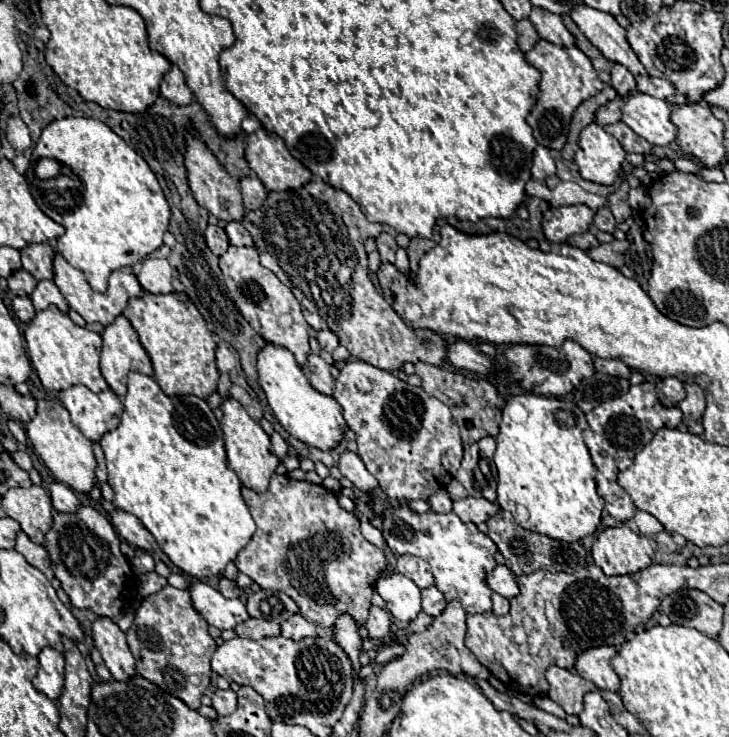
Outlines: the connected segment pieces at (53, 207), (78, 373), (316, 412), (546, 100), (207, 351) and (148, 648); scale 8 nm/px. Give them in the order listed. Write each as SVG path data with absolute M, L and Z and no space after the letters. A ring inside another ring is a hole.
M64 117L64 119L60 119L60 121L48 123L48 125L44 127L42 135L40 135L40 141L36 143L36 147L34 147L34 151L32 151L32 165L30 165L30 171L26 173L26 177L28 177L28 183L30 183L30 193L32 193L34 201L38 203L38 207L40 207L50 219L54 219L56 223L60 223L60 225L66 229L66 233L58 239L58 253L60 253L72 267L84 271L84 275L86 275L86 279L88 279L88 283L90 283L90 287L92 287L94 291L104 293L104 291L106 291L106 285L108 285L108 273L112 273L112 271L116 271L116 269L122 269L122 267L132 267L134 263L142 261L146 255L150 255L152 251L156 251L156 249L162 245L162 235L164 235L164 231L168 229L168 221L170 221L170 207L168 207L166 197L164 197L164 193L162 193L162 189L160 189L160 185L158 185L158 181L156 181L156 175L152 173L152 169L148 169L148 163L146 163L132 147L128 147L126 141L124 141L122 137L118 137L118 135L116 135L108 125L104 125L102 121L98 121L98 119L88 119L88 117ZM40 159L54 159L54 161L60 165L58 175L54 175L54 177L40 177L40 175L36 175L36 163L38 163ZM56 177L70 179L70 181L66 183L66 187L44 187L44 179L56 179Z
M50 305L48 309L34 315L34 319L28 323L28 329L24 331L24 339L30 363L34 365L46 389L62 391L70 385L86 385L94 393L108 389L108 383L102 377L98 365L102 349L100 335L86 327L78 327L66 313L60 313L56 305Z
M268 343L258 355L258 377L260 377L260 385L266 393L266 399L272 407L276 419L292 437L296 437L296 439L304 441L306 445L316 447L320 451L334 449L342 441L348 425L344 421L338 401L334 397L318 393L308 383L306 375L302 373L294 355L288 349Z
M540 39L534 45L534 49L526 53L526 59L542 73L540 95L534 109L526 117L526 121L534 129L534 139L540 145L560 151L568 137L568 125L570 125L572 113L582 101L600 93L604 89L604 83L598 79L598 73L592 67L590 59L578 47L558 47L550 41Z
M144 291L142 297L132 297L124 309L124 317L136 329L142 347L154 365L154 379L166 395L196 395L208 399L216 391L218 369L214 361L216 343L208 331L206 319L186 293L154 295Z
M166 585L158 593L148 595L136 609L132 627L128 629L128 647L136 659L136 671L142 677L180 697L190 709L200 709L200 697L212 679L210 657L216 649L216 641L208 635L208 623L194 611L188 593ZM174 643L184 649L182 661L186 659L188 663L176 663L178 657L172 653Z

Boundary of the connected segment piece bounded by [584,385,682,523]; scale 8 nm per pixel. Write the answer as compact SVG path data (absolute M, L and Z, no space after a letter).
M634 385L634 387L630 387L630 391L626 395L612 399L608 403L602 403L586 415L588 429L584 431L584 439L590 449L594 467L598 471L598 481L604 483L604 485L598 485L596 489L598 489L600 497L604 497L604 501L606 501L606 511L618 523L632 519L636 513L636 507L634 507L630 495L620 485L616 485L618 471L624 471L626 467L632 465L632 459L636 457L636 453L640 453L640 449L654 437L654 433L658 429L662 429L662 427L674 429L682 421L682 411L678 407L660 405L658 399L648 397L648 391L644 391L642 387L644 385Z

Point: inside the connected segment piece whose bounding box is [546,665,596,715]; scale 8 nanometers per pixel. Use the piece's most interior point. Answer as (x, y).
(567, 689)

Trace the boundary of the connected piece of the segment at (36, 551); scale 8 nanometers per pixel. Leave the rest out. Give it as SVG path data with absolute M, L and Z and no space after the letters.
M18 533L16 535L16 547L14 547L20 555L24 555L24 559L32 565L32 567L36 567L36 569L40 569L48 579L54 579L54 573L52 573L52 561L50 561L50 557L48 557L48 553L46 553L46 549L42 547L42 545L36 545L34 541L30 541L28 539L28 535L26 533Z

